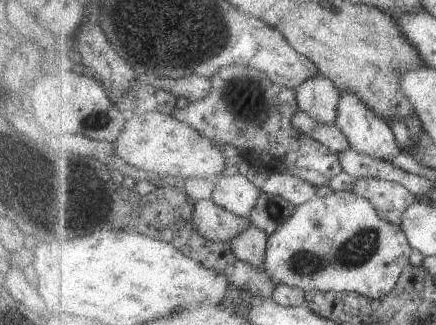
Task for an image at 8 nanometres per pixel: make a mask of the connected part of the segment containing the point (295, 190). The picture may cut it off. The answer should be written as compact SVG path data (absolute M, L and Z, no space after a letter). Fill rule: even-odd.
M271 173L260 187L262 193L282 197L294 206L302 206L316 197L318 187L290 174Z

